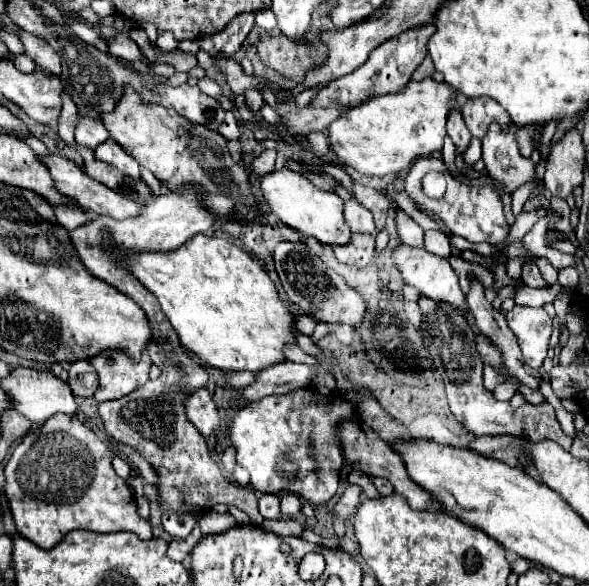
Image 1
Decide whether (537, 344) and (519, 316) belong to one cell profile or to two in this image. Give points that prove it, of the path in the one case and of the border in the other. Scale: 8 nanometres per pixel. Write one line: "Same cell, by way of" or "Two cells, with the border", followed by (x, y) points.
Same cell, by way of (523, 331)

